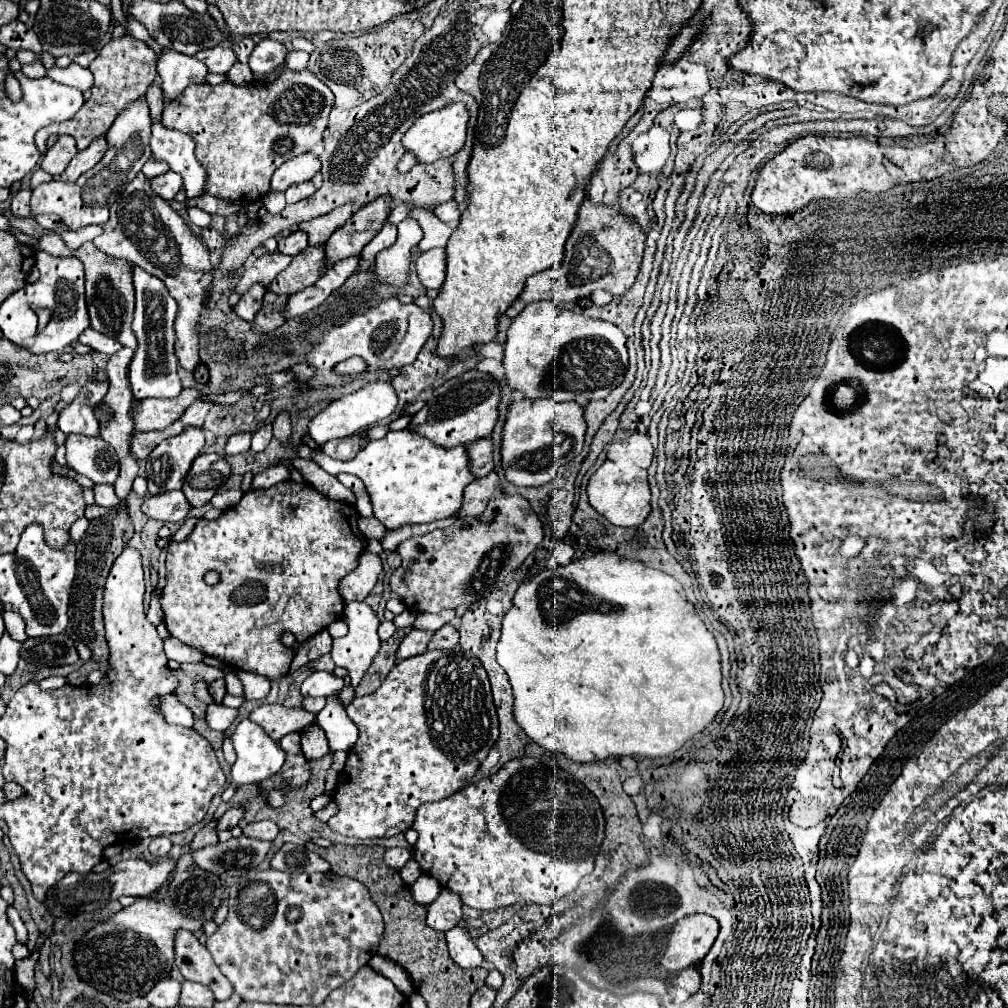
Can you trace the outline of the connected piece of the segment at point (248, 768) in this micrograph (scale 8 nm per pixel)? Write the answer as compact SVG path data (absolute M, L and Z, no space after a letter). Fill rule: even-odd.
M241 720L233 732L237 760L231 766L231 784L257 784L273 776L285 762L277 740L271 740L255 722Z

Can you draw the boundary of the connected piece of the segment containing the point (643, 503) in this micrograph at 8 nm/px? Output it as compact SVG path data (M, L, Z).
M605 460L603 466L591 476L587 484L587 494L589 494L589 504L615 526L637 528L649 518L651 492L647 482L647 470Z

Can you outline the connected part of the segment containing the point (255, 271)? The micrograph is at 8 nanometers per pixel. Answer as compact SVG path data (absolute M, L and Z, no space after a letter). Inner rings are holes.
M281 252L263 254L263 256L255 258L255 262L249 264L249 268L243 274L243 278L235 286L235 292L239 296L243 296L253 284L263 284L263 288L269 290L269 286L275 280L275 276L279 272L283 272L289 264L291 264L291 256L285 256Z

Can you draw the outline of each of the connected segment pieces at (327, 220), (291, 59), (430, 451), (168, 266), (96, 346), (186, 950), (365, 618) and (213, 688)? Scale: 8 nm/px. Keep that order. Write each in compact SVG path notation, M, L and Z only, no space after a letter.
M347 202L347 204L339 206L339 208L335 208L333 212L327 212L325 216L317 216L317 218L313 218L309 222L301 222L299 224L299 230L303 230L309 236L309 246L319 246L319 244L327 242L329 236L341 224L345 224L351 218L353 212L355 212L353 202L351 204Z
M289 52L285 58L287 70L303 70L307 66L309 54L307 52Z
M369 428L359 430L353 436L363 438L361 450L353 460L341 462L333 460L321 450L311 450L309 446L293 446L297 458L305 458L321 466L325 472L337 476L341 472L351 472L359 476L371 496L373 514L387 530L397 530L405 524L429 524L435 520L449 518L461 510L463 504L463 490L467 484L475 480L471 472L471 458L465 444L453 446L453 448L441 448L427 440L425 436L411 432L411 430L399 430L399 432L387 432L381 440L371 440L367 444L365 434Z
M139 172L125 186L123 196L113 206L115 208L111 208L111 220L103 226L103 234L93 242L109 256L125 258L135 266L141 266L145 272L157 276L167 286L169 294L179 304L179 312L175 318L175 352L181 368L193 372L201 364L199 322L205 308L209 284L205 274L213 270L209 248L205 248L205 242L201 242L199 236L193 234L189 224L171 208L171 204L153 192L149 178L143 172Z
M87 328L78 338L79 343L92 347L95 351L112 355L122 348L122 345L104 334L95 331L93 328Z
M191 932L177 934L175 964L187 980L209 986L217 1000L227 1000L233 994L231 984L225 980L225 976L221 976L221 972L213 964L209 950Z
M347 602L343 620L349 626L349 634L333 640L331 658L347 670L353 688L357 688L379 652L379 620L365 602Z
M218 679L214 681L213 683L211 683L208 686L208 690L210 694L212 695L213 699L215 700L216 704L221 704L225 694L227 693L225 682L222 679Z

